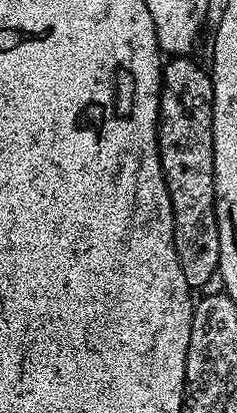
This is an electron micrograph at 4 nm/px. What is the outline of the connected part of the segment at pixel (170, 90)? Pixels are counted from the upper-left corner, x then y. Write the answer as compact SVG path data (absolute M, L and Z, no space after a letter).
M175 55L164 64L163 67L163 83L159 90L159 158L161 159L161 167L165 175L165 183L169 191L169 199L173 207L173 219L175 220L175 250L177 251L177 259L181 263L181 271L185 271L185 283L189 283L189 287L193 291L202 291L206 281L219 272L219 260L221 259L221 239L219 238L219 224L217 223L217 215L215 214L215 152L213 151L213 83L211 82L210 72L206 68L203 69L192 58L187 55Z

